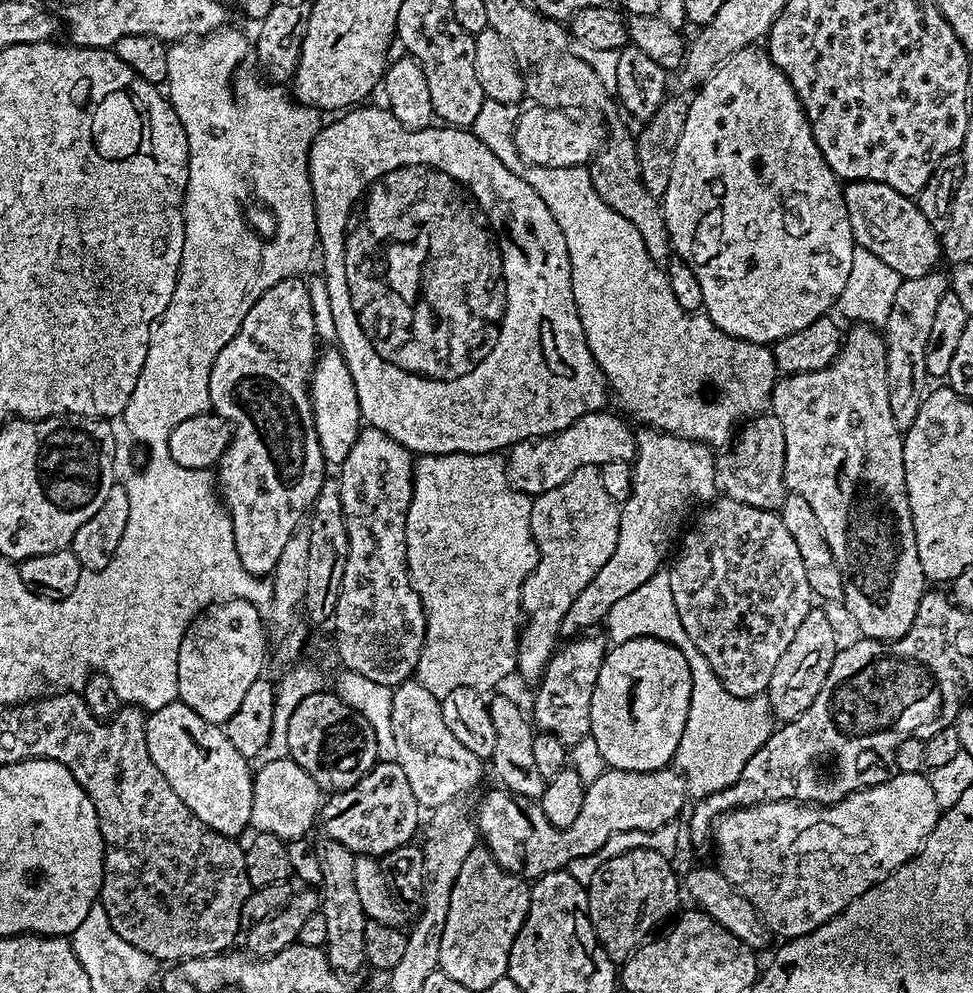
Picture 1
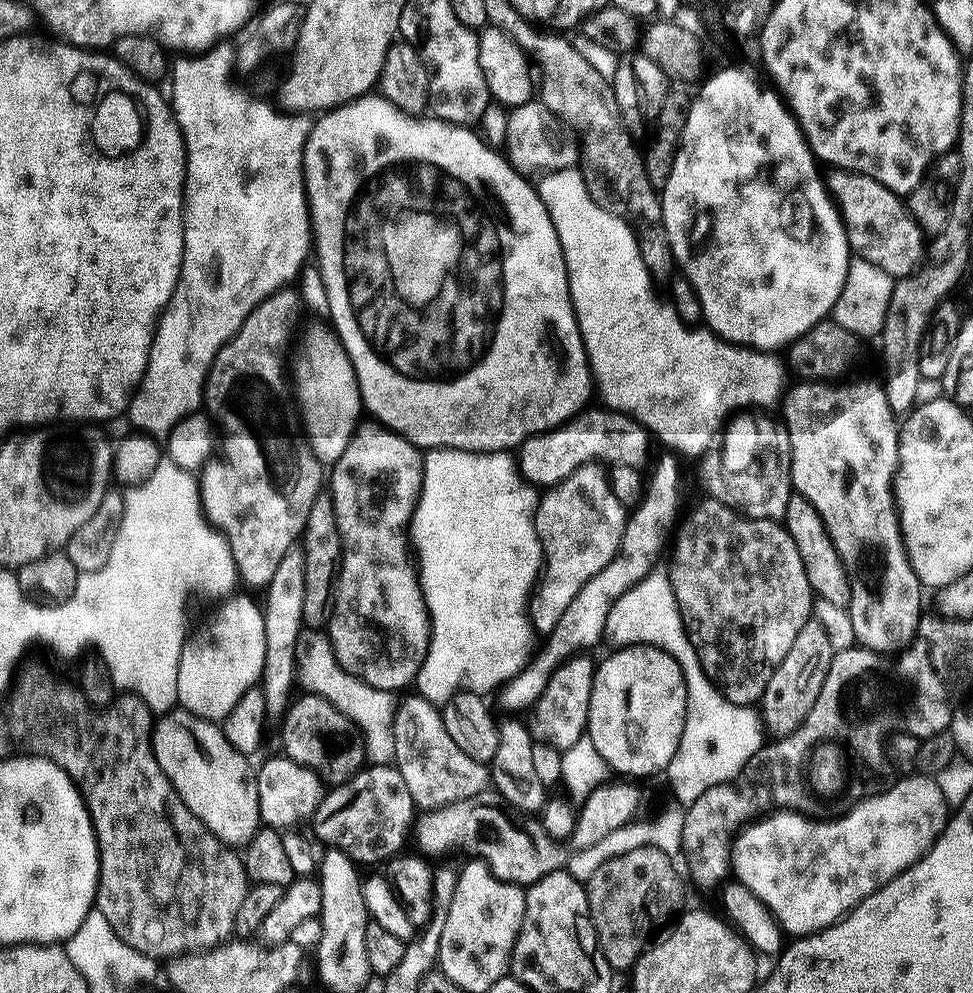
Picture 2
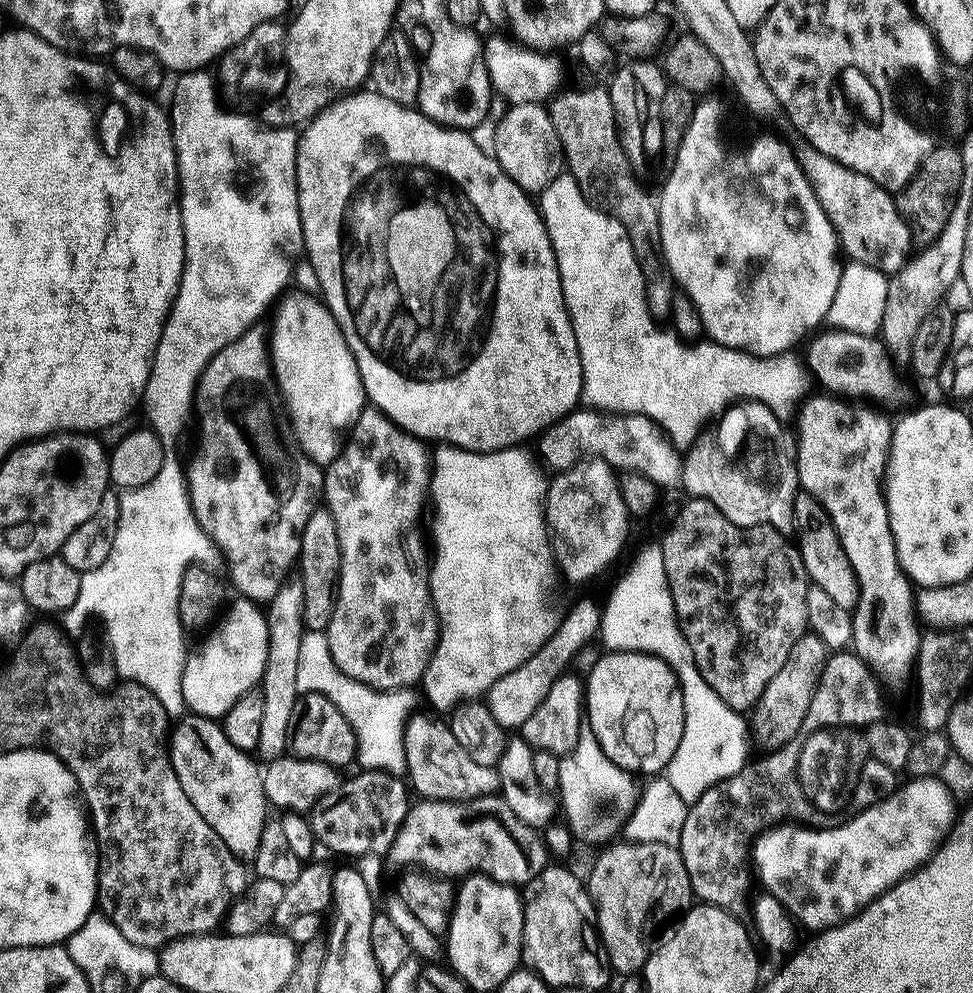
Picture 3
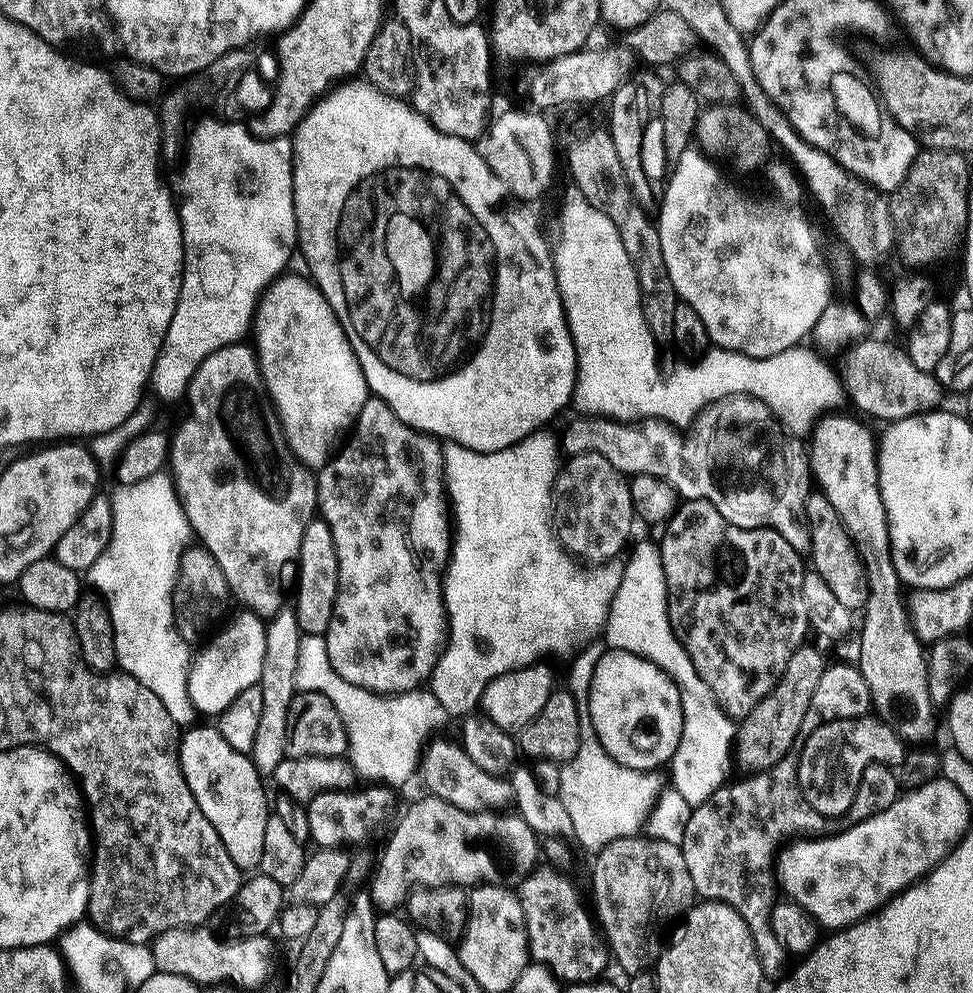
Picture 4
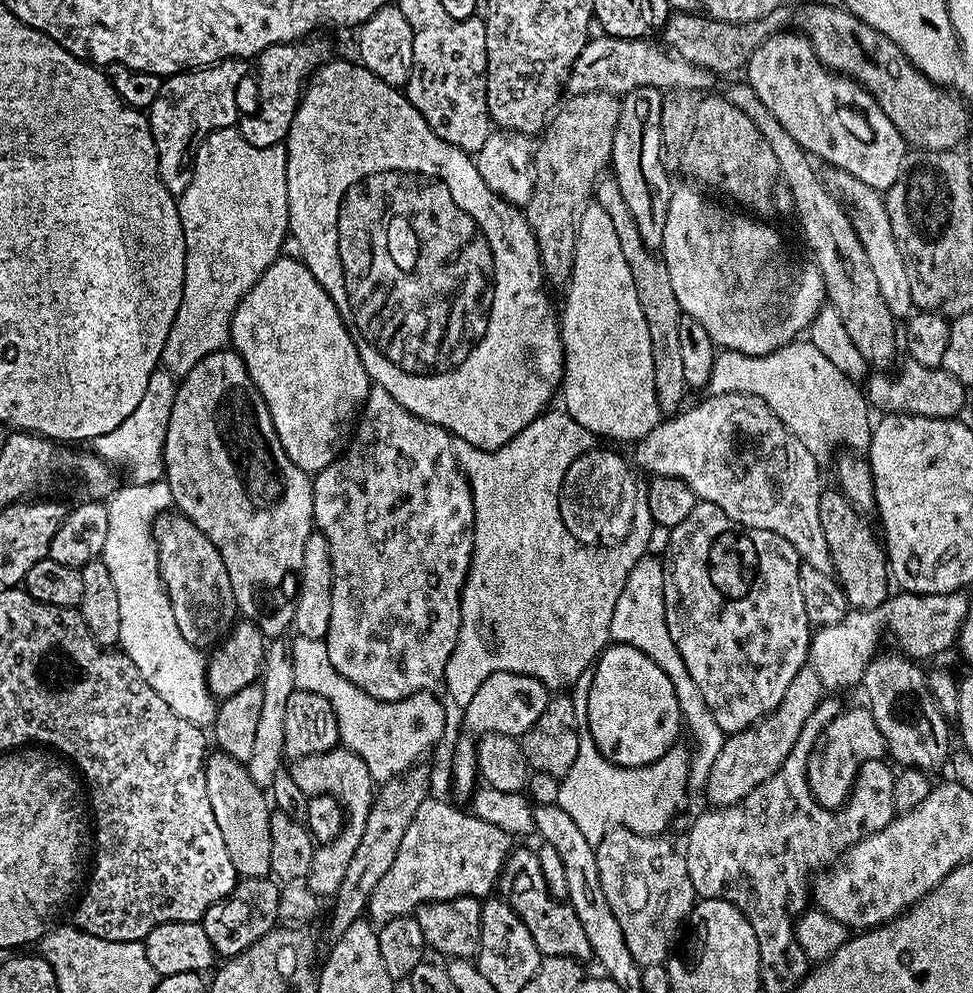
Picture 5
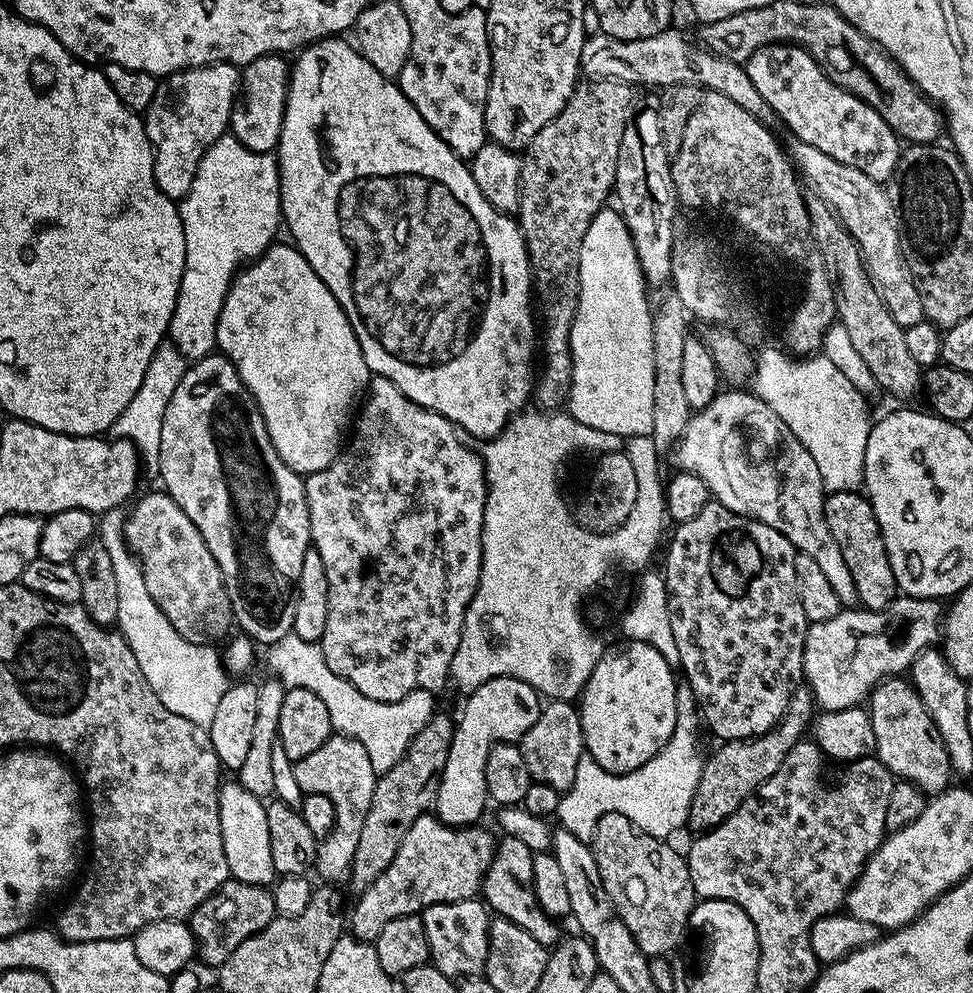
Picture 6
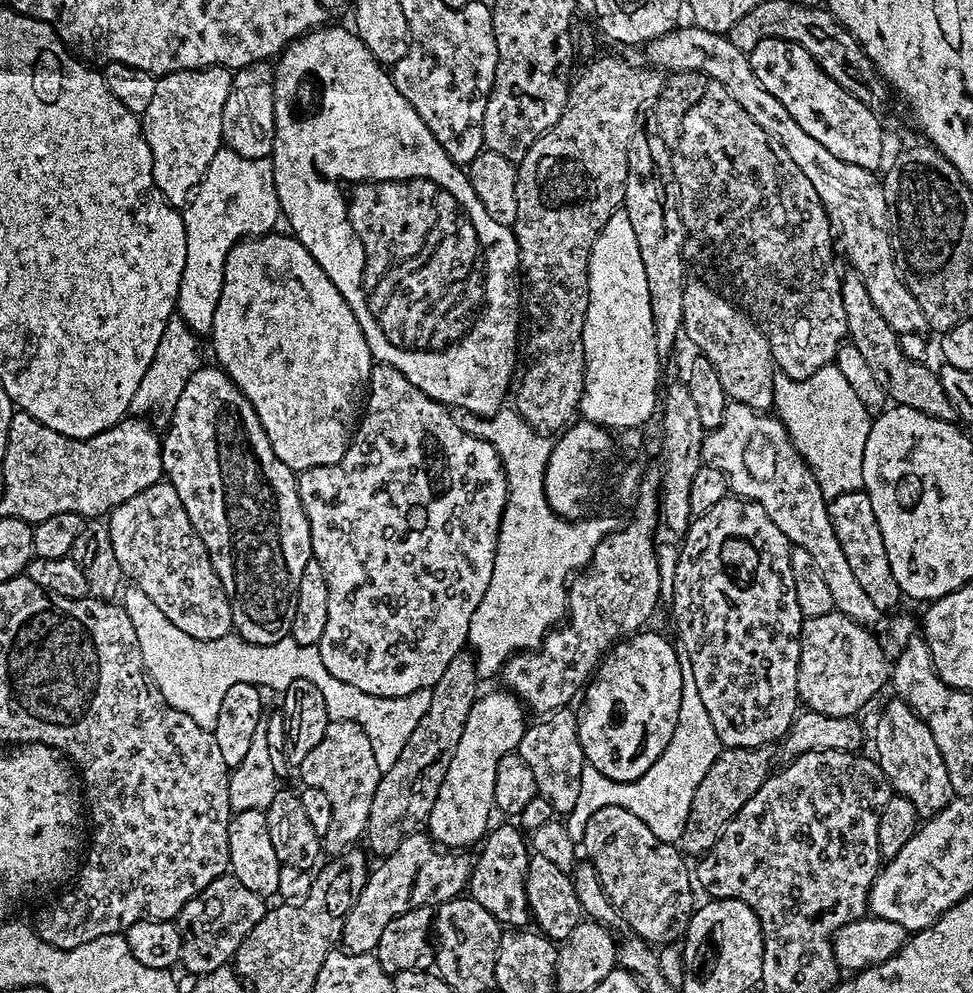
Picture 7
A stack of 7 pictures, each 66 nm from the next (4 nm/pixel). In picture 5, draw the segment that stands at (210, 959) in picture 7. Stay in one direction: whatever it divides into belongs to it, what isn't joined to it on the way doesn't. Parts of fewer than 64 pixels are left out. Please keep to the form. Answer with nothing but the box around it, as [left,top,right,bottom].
[202,876,281,957]

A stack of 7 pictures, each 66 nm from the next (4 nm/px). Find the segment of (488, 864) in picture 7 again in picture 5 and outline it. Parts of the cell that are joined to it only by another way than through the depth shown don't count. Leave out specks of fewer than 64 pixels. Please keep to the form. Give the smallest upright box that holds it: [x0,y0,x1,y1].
[498,846,592,962]

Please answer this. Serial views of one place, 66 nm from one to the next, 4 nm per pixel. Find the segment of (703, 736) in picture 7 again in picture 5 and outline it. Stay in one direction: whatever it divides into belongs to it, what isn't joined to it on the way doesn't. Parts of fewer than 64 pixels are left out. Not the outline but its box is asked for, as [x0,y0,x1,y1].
[558,703,689,845]

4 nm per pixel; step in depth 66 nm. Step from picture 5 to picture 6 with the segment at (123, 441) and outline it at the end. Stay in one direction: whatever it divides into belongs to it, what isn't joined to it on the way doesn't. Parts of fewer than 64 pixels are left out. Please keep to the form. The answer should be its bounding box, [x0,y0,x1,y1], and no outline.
[110,340,188,474]

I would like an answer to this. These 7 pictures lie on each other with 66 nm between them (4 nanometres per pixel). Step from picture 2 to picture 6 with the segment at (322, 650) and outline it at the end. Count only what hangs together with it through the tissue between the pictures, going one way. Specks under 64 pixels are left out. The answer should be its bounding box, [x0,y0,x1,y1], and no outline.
[267,635,434,773]

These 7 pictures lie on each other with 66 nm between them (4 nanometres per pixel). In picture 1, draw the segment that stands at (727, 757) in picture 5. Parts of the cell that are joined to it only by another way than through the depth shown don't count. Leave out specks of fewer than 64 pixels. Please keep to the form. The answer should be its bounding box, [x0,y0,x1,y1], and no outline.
[766,606,836,721]

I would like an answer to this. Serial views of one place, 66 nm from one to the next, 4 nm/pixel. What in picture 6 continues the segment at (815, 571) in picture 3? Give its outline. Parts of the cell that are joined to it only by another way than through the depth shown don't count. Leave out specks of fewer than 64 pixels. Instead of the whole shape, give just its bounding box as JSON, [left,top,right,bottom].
[824,491,898,612]

